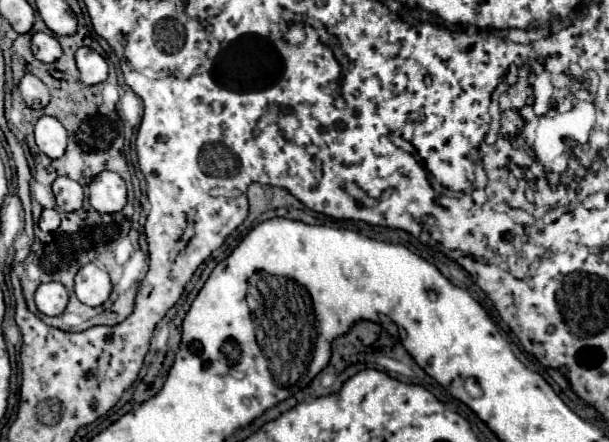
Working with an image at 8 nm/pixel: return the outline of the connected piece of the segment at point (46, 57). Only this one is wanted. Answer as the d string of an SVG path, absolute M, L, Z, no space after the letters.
M34 33L32 35L32 53L42 63L54 63L62 57L62 47L54 35Z

